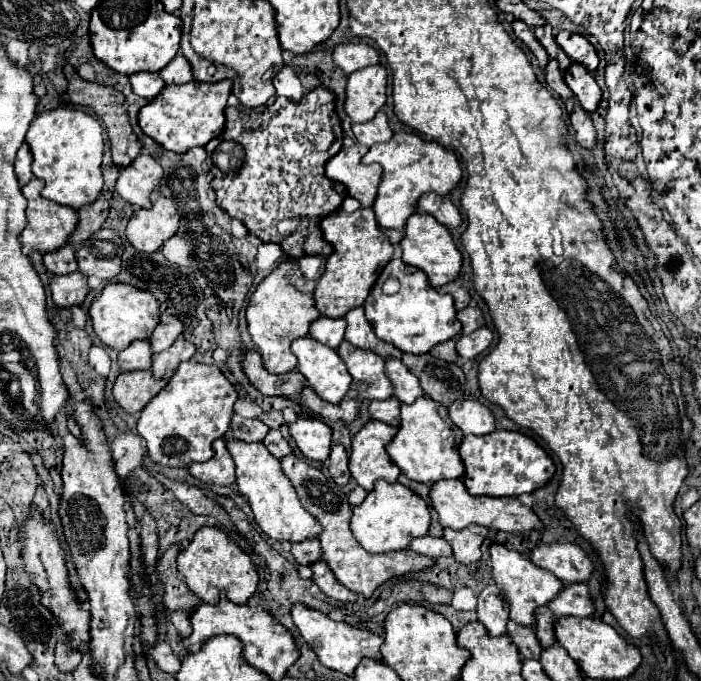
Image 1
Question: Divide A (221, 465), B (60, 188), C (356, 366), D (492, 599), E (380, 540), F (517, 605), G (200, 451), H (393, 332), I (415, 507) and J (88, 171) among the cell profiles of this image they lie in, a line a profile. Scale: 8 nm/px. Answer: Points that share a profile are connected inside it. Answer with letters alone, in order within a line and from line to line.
A
B J
C
D
E I
F
G
H

